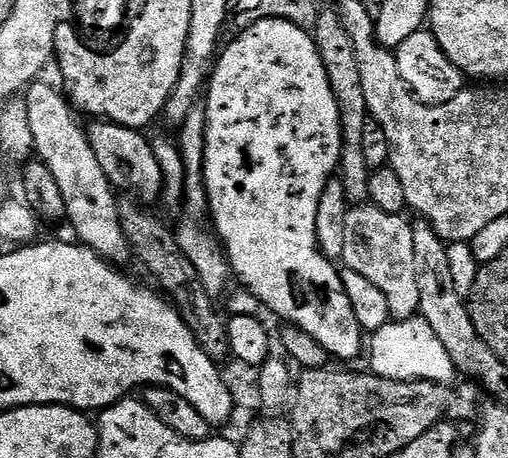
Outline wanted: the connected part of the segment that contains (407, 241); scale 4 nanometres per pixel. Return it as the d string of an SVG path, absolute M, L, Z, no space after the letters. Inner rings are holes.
M356 204L349 209L346 216L346 240L344 241L343 265L353 270L359 276L364 276L375 289L385 296L385 304L393 319L412 318L418 314L420 301L418 300L418 276L414 272L414 236L413 223L407 222L405 215L391 214L373 204Z

